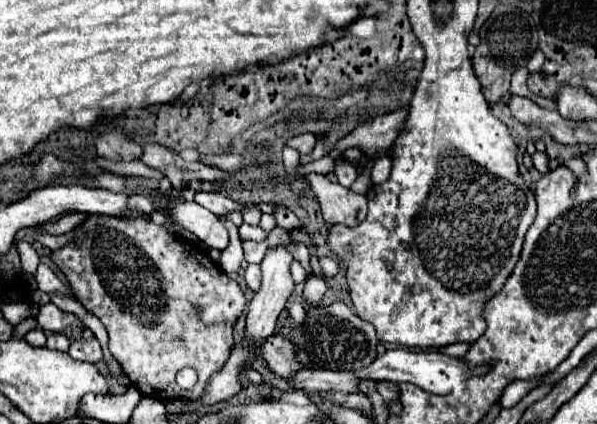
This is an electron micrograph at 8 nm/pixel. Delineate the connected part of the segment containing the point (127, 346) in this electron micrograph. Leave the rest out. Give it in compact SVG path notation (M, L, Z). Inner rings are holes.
M89 215L89 219L77 227L75 239L63 249L53 251L51 259L65 273L75 299L105 325L111 355L121 363L133 387L137 387L145 397L155 397L163 403L181 397L195 399L203 391L203 385L207 385L209 377L227 361L233 347L233 327L247 301L241 287L227 277L221 265L215 265L199 243L171 235L163 225L155 225L143 217L121 219ZM183 367L193 367L199 375L193 389L181 389L175 383L175 375Z

